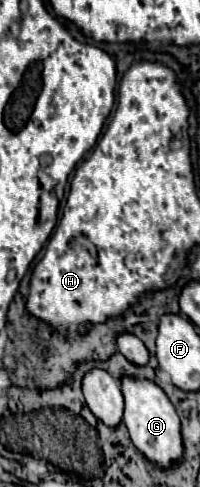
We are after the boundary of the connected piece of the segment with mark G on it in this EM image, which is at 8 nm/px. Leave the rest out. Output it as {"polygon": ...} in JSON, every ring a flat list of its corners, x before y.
{"polygon":[[124,374,120,378,120,388,124,394,124,424,130,432,134,446,158,468,166,470,182,458,182,436,180,418,160,386,146,378,134,378]]}

